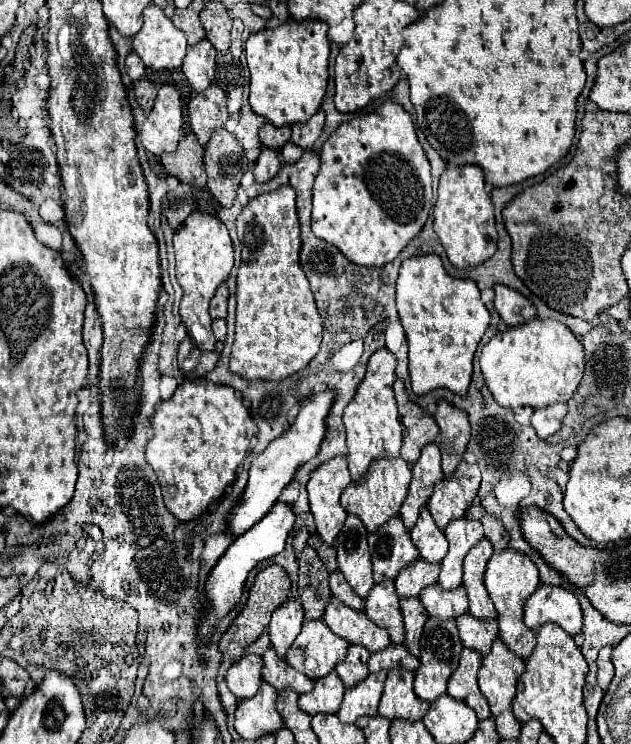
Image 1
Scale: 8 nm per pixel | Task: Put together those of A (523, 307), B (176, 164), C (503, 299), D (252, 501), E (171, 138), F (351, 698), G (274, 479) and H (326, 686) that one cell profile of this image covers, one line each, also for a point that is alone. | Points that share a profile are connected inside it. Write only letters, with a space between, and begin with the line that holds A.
A C
B
D G
E
F
H

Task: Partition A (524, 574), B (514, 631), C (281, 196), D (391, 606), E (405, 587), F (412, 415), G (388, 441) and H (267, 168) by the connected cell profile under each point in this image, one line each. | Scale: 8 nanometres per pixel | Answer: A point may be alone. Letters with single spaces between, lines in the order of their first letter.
A B
C
D
E
F
G
H

